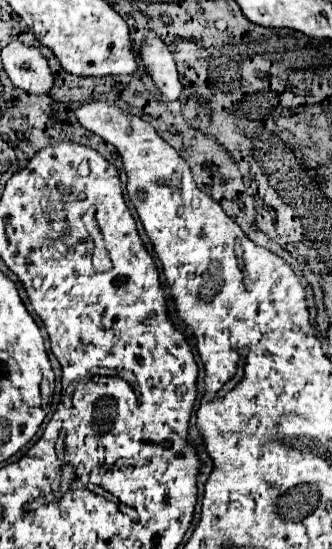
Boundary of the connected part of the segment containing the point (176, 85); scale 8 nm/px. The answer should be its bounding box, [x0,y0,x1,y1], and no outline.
[140,32,182,101]

